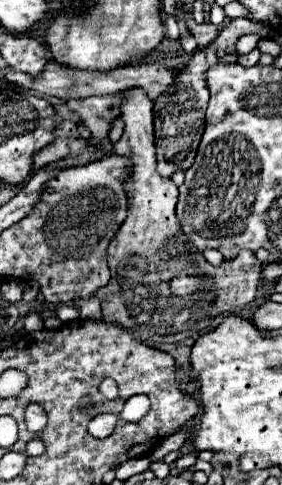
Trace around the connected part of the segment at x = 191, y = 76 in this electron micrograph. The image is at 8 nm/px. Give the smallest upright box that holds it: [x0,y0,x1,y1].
[155,49,219,177]

